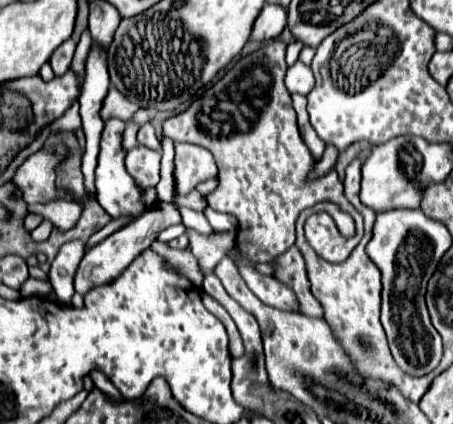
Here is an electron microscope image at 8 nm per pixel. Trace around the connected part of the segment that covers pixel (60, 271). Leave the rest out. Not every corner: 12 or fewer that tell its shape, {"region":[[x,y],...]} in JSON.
{"region":[[84,240],[66,242],[50,266],[56,300],[70,304]]}

